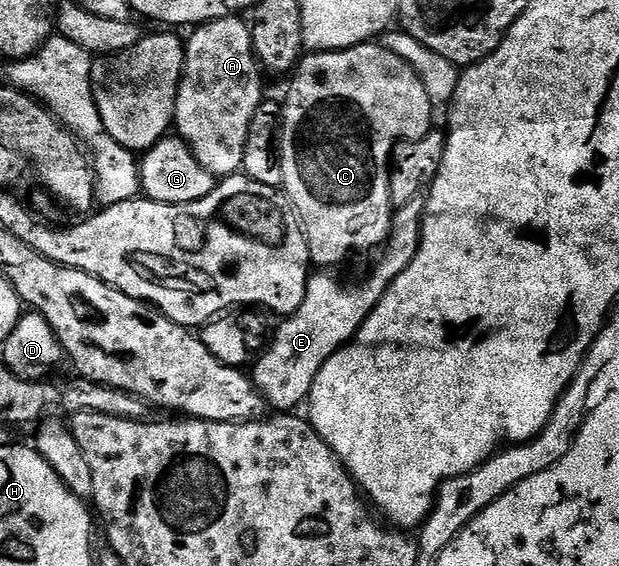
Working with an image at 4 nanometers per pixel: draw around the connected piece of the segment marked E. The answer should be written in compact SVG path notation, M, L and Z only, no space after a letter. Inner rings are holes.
M421 198L407 202L407 206L394 211L389 239L380 253L382 256L378 258L369 281L362 288L348 288L335 277L329 276L333 274L325 270L310 275L307 294L303 294L299 310L280 321L281 325L278 326L269 349L267 344L252 365L252 382L270 409L289 414L308 401L311 386L319 370L323 370L327 358L334 356L343 345L352 340L353 335L361 329L363 322L371 314L371 310L375 310L379 298L387 294L387 286L391 286L391 282L399 278L399 274L403 274L407 266L411 266L419 250L424 217L425 202Z

